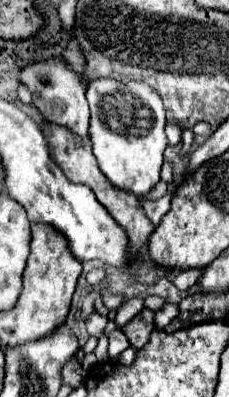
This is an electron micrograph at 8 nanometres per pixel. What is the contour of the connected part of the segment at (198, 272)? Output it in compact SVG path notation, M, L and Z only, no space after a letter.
M189 269L178 273L179 274L176 275L173 282L175 282L177 288L187 290L199 281L203 273L203 269Z

